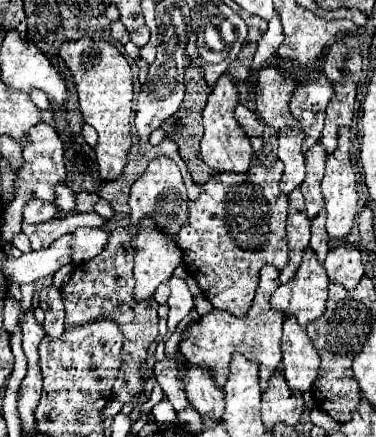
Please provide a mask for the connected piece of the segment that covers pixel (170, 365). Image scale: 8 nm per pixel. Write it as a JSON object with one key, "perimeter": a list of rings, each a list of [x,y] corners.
{"perimeter":[[[163,358],[161,362],[155,362],[153,370],[155,370],[155,378],[157,378],[159,386],[163,388],[165,396],[169,398],[173,408],[177,412],[187,408],[189,402],[185,398],[183,382],[179,382],[179,362],[177,362],[177,358]]]}

